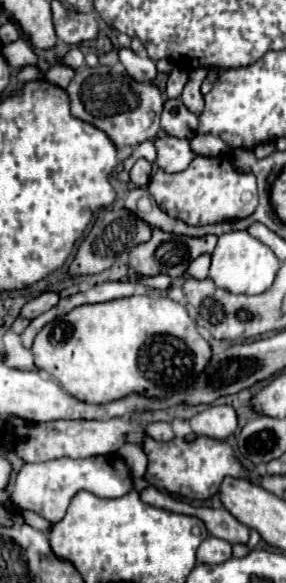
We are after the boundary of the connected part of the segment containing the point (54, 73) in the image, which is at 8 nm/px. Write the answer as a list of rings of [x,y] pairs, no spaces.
[[[56,65],[56,67],[50,67],[50,69],[48,69],[48,73],[46,73],[44,77],[46,77],[50,83],[54,83],[54,85],[58,85],[58,87],[66,89],[66,87],[68,87],[68,83],[70,83],[70,79],[74,77],[74,71],[72,71],[70,67]]]

